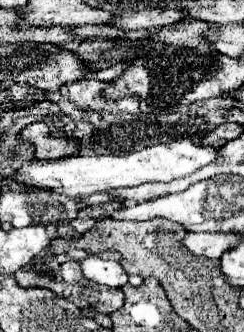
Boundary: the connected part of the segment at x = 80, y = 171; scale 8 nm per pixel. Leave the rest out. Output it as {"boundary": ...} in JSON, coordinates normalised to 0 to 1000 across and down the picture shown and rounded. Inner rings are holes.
{"boundary":[[[709,422],[684,434],[635,434],[504,470],[414,464],[414,470],[299,470],[225,488],[94,488],[70,512],[70,548],[127,566],[209,566],[275,590],[373,590],[447,566],[561,560],[586,548],[693,548],[717,536],[775,530],[848,494],[906,482],[906,446],[799,434],[783,422]]]}

